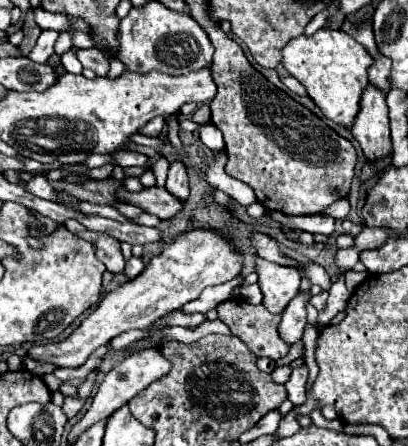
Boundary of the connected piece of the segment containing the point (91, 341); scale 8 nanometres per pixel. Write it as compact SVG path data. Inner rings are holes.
M191 229L173 237L173 243L155 255L149 265L133 279L107 293L97 309L59 343L33 345L29 357L49 361L59 367L79 367L101 345L109 343L119 333L129 329L147 329L159 317L181 309L185 303L197 299L209 285L221 285L235 279L243 269L243 259L235 245L211 229Z

